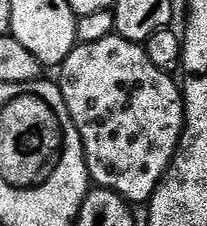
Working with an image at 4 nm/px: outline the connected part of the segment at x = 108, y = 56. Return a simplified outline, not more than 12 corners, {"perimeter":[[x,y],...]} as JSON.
{"perimeter":[[114,34],[59,93],[90,183],[146,205],[183,133],[176,77]]}

